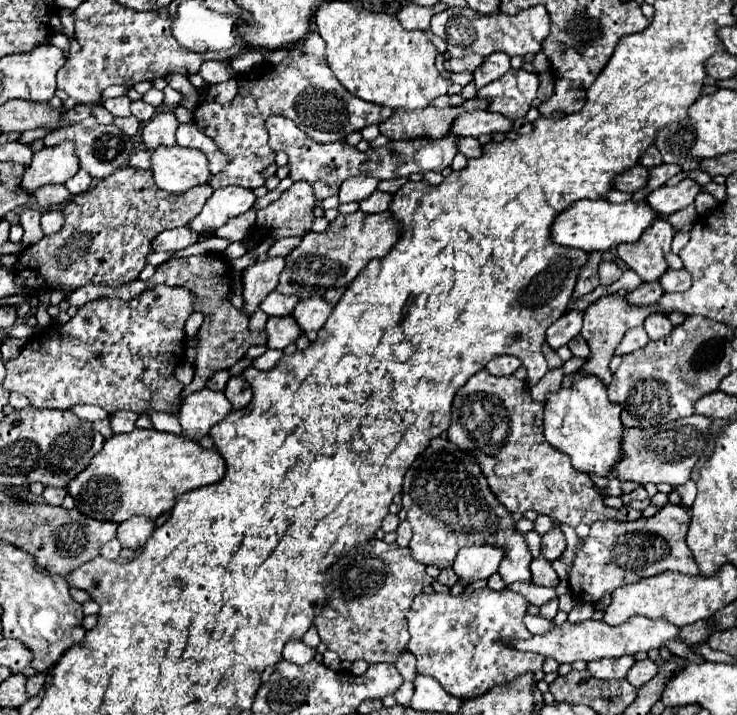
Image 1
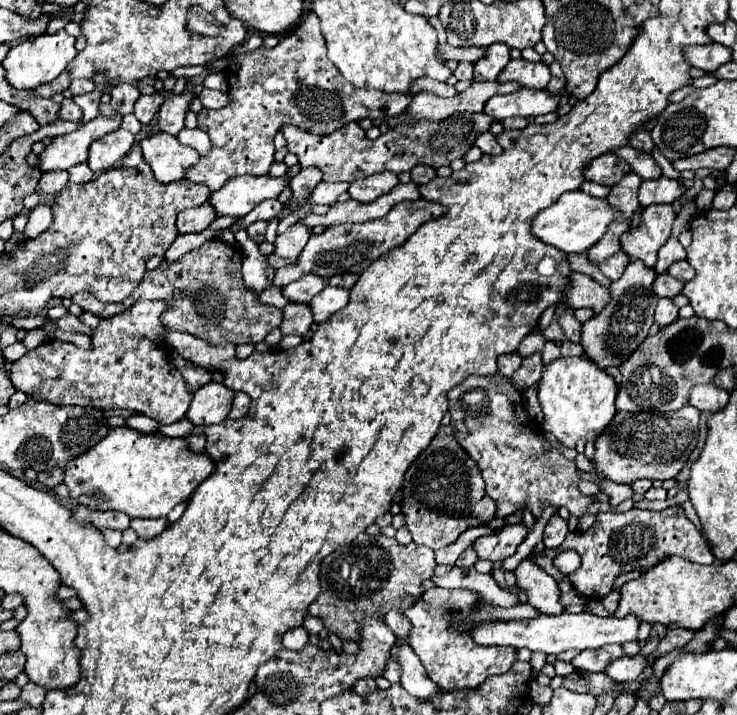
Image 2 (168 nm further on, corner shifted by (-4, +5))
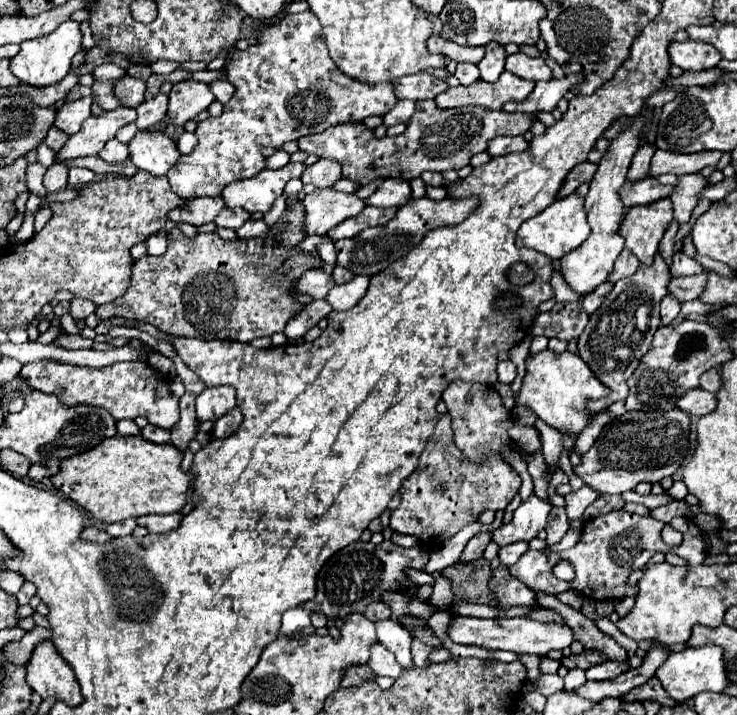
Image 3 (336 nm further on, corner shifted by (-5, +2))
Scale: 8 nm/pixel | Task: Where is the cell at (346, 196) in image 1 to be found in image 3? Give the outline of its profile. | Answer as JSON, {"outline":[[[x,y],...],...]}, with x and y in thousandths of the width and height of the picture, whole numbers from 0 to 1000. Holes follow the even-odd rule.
{"outline":[[[525,249],[495,283],[501,288],[512,291],[528,291],[528,288],[547,288],[558,277],[555,255],[547,249]]]}

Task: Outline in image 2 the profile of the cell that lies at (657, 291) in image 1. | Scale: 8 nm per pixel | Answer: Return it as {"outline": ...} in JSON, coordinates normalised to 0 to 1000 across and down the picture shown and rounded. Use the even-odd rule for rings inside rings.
{"outline":[[[906,382],[893,385],[890,393],[887,393],[887,410],[893,415],[917,415],[925,407],[925,401],[928,401],[928,396],[920,393],[920,390],[915,390]]]}

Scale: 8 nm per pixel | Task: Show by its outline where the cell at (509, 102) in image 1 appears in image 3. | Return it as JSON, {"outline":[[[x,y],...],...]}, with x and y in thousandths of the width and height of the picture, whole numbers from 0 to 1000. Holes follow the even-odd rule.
{"outline":[[[701,73],[696,78],[688,81],[685,98],[691,98],[693,103],[720,112],[720,115],[731,115],[731,112],[748,112],[750,103],[745,98],[745,92],[739,90],[737,81],[718,81],[710,73]]]}

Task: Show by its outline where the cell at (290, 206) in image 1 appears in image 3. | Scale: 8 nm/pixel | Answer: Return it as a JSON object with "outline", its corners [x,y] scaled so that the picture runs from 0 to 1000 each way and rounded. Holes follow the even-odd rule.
{"outline":[[[430,224],[417,232],[408,252],[411,257],[430,257],[433,263],[446,263],[463,249],[463,232],[455,224]]]}

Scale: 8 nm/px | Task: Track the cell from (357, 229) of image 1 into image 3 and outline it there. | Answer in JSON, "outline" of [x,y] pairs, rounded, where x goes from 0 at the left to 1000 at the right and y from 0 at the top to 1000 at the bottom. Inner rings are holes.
{"outline":[[[558,277],[550,288],[544,288],[536,299],[533,308],[528,308],[520,316],[509,316],[509,319],[498,319],[490,327],[479,330],[479,333],[465,333],[455,338],[457,347],[457,366],[460,372],[476,378],[479,383],[495,383],[495,386],[506,386],[514,383],[517,378],[522,378],[533,364],[544,361],[547,355],[552,355],[558,347],[563,347],[571,333],[593,319],[593,316],[615,316],[628,310],[645,291],[647,291],[647,277],[631,277],[631,280],[612,280],[604,277],[598,283],[582,280],[582,277]]]}

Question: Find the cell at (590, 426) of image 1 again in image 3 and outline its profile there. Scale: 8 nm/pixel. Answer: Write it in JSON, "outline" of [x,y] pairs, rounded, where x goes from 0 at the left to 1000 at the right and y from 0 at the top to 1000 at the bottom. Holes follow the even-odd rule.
{"outline":[[[737,490],[729,498],[715,501],[715,526],[710,529],[710,540],[699,562],[720,571],[748,599],[756,599],[758,604],[783,613],[791,604],[791,599],[799,596],[807,585],[807,579],[796,571],[796,562],[821,557],[826,551],[829,545],[810,531],[810,526],[783,495],[753,495],[748,490]]]}

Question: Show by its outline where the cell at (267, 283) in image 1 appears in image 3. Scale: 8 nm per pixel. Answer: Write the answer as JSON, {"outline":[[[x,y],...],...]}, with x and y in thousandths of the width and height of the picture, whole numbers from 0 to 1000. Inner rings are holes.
{"outline":[[[441,263],[417,271],[411,277],[411,288],[414,288],[414,310],[411,310],[414,330],[427,327],[438,330],[468,305],[484,302],[495,291],[495,283],[487,280],[482,271],[465,271]]]}

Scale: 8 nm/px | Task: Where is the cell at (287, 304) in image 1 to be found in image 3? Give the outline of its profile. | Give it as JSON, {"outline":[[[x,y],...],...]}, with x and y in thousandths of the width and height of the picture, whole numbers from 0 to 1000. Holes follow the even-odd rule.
{"outline":[[[425,375],[425,378],[417,378],[400,397],[400,406],[403,411],[417,411],[422,414],[425,420],[433,420],[433,417],[441,417],[444,408],[455,400],[449,383],[444,378],[436,378],[436,375]]]}

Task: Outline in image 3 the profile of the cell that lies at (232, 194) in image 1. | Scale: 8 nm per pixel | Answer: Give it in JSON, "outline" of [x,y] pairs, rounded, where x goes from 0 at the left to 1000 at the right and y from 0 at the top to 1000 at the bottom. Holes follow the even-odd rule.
{"outline":[[[389,229],[381,238],[354,238],[351,246],[335,252],[319,252],[305,260],[303,280],[311,294],[332,291],[335,297],[362,297],[370,283],[384,271],[384,263],[392,252],[406,249],[414,238],[414,229]]]}

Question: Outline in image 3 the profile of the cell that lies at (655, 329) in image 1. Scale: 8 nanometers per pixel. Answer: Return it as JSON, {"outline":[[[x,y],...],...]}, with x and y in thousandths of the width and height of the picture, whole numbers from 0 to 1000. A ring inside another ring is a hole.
{"outline":[[[905,411],[905,414],[897,420],[897,453],[900,453],[900,456],[910,453],[910,448],[919,445],[921,434],[924,434],[924,425]]]}

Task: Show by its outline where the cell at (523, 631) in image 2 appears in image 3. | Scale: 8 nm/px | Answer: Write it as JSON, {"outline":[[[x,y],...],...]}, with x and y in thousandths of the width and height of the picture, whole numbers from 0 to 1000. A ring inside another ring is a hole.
{"outline":[[[617,862],[609,878],[609,892],[620,901],[642,901],[661,909],[693,909],[701,915],[731,915],[739,917],[745,909],[767,909],[777,898],[783,898],[780,884],[769,873],[737,873],[720,864],[636,864],[636,862]]]}

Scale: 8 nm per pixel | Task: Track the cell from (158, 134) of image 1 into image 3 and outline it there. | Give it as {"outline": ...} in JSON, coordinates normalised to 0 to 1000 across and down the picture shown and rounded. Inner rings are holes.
{"outline":[[[251,112],[243,117],[235,117],[235,126],[229,129],[229,157],[235,176],[251,176],[256,168],[262,168],[270,157],[281,154],[284,145],[292,140],[284,120],[278,115]]]}

